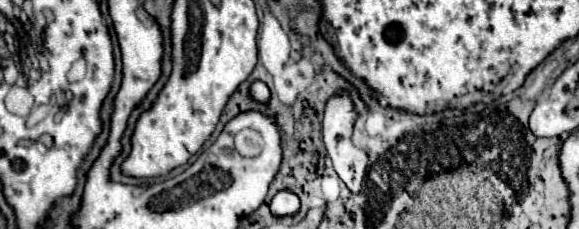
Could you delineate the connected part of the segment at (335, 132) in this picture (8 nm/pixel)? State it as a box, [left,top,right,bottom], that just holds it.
[324,94,368,194]

